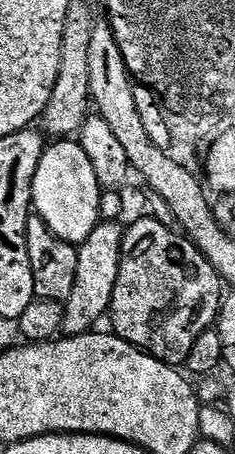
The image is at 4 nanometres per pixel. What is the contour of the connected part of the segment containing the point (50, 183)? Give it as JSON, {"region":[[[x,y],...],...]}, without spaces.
{"region":[[[61,141],[46,148],[32,180],[32,210],[44,217],[54,237],[79,247],[101,222],[101,179],[97,166],[80,142]]]}

